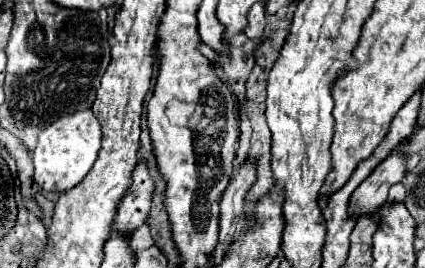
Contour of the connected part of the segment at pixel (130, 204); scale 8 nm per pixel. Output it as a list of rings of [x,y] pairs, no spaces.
[[[142,159],[132,173],[132,185],[126,189],[122,203],[118,203],[118,213],[114,217],[112,231],[122,231],[130,235],[146,221],[150,211],[152,189],[154,189],[154,183],[148,175],[146,161]]]

